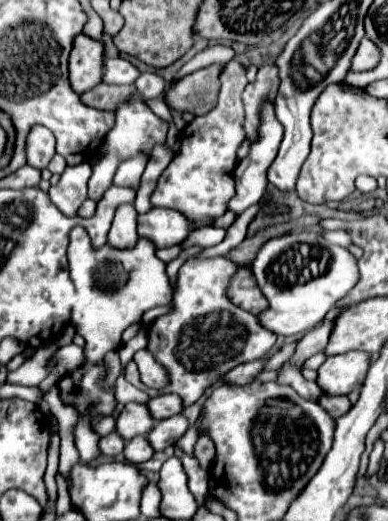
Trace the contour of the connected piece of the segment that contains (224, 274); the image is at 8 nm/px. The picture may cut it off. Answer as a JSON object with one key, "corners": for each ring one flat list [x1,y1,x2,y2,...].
{"corners":[[225,257,187,259,177,273,171,313,161,315,147,327,147,347,171,373,171,385,163,391,181,395,185,407,195,403,207,387,233,367,265,357,277,339,255,315,229,301,227,289,235,271,237,265]]}

